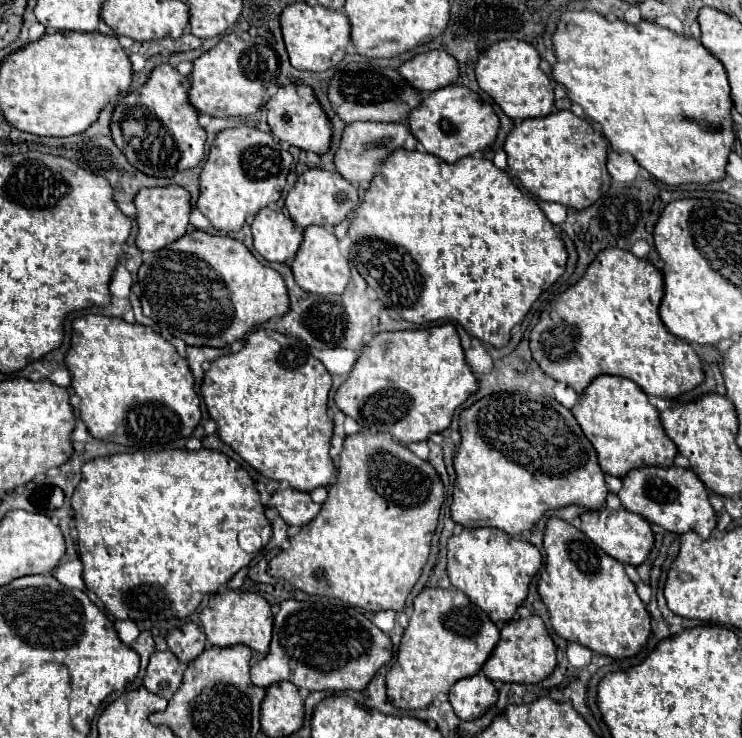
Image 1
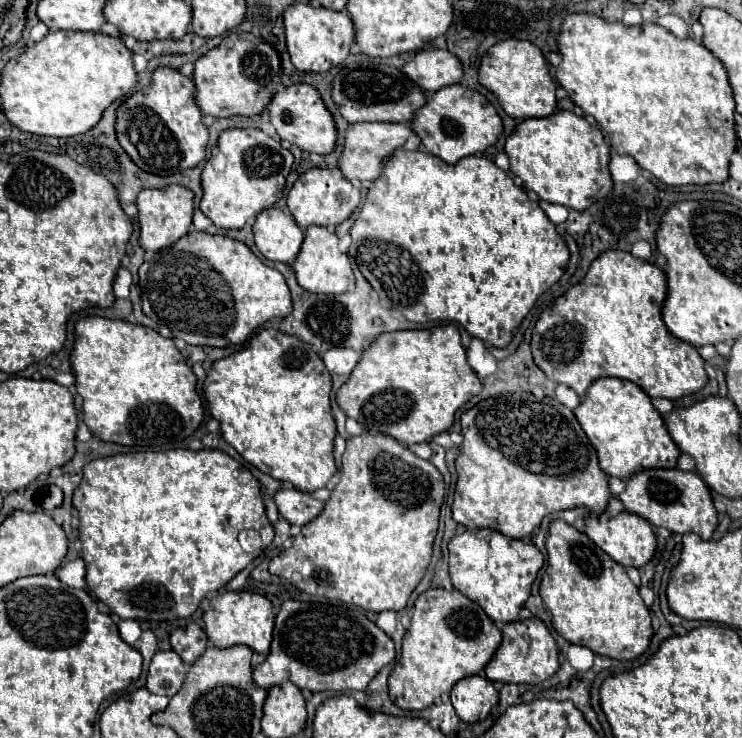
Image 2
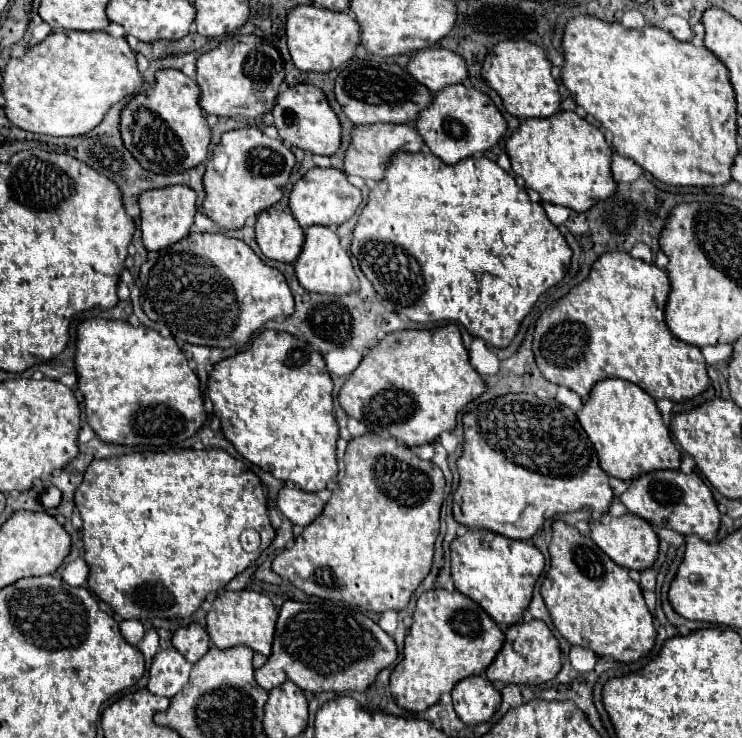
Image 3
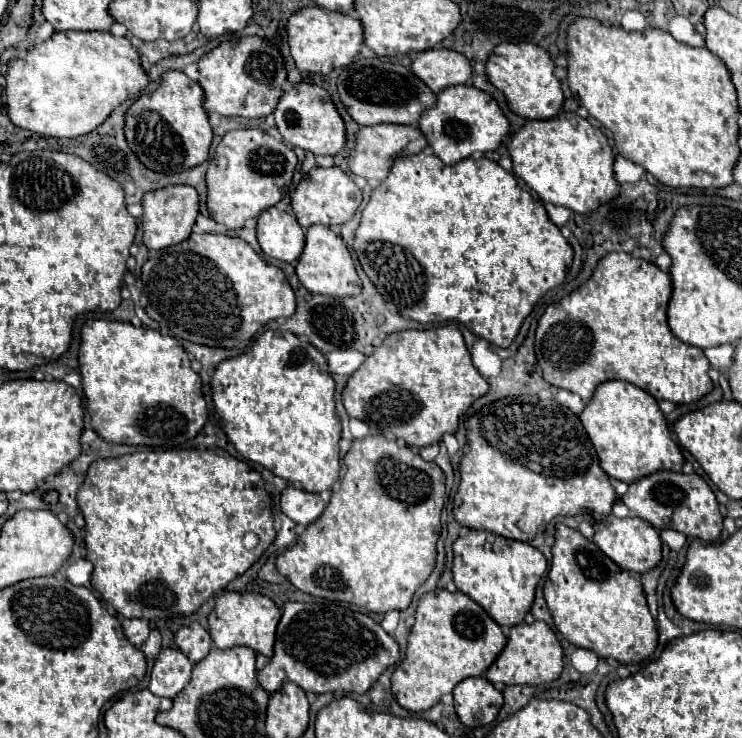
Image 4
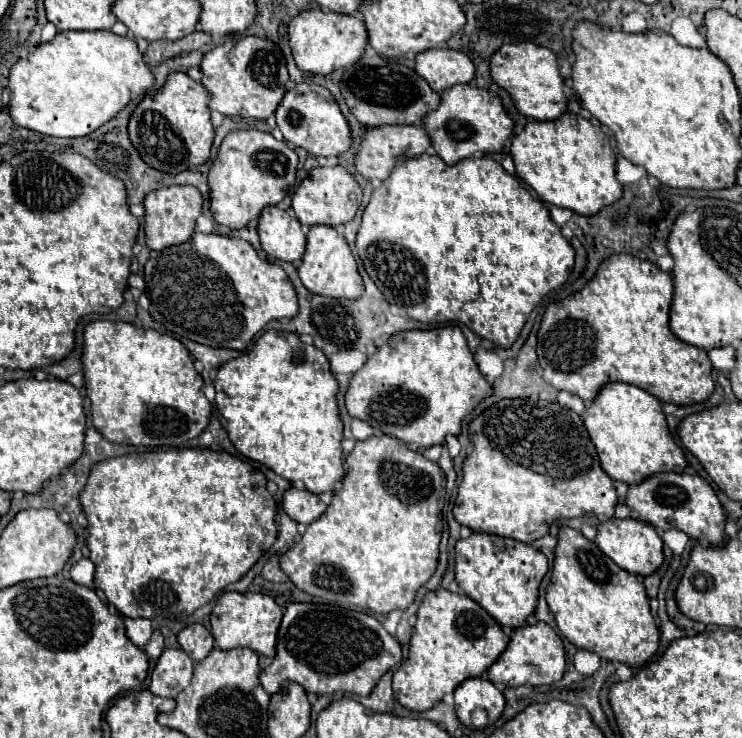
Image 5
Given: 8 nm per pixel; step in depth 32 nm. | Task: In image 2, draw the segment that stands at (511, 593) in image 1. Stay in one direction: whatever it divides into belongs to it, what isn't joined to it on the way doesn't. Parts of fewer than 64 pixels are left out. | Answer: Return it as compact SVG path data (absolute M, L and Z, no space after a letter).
M478 528L454 536L448 552L448 572L456 590L474 600L496 626L518 620L518 612L528 600L532 582L544 564L544 556L534 544L508 538L492 528Z

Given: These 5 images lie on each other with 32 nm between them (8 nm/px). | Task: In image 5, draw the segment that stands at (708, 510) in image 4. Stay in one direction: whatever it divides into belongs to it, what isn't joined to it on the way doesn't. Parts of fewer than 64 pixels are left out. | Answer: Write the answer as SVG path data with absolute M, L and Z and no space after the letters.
M672 472L654 474L648 480L630 486L626 494L626 506L634 514L638 514L640 520L652 524L658 530L676 528L686 532L692 540L700 540L702 544L708 546L718 546L724 540L726 514L712 486L698 474L672 474Z

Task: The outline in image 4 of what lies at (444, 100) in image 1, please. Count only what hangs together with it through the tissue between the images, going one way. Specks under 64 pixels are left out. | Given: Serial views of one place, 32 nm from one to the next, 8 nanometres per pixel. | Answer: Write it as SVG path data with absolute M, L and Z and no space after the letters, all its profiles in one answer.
M458 84L442 90L436 96L436 106L420 116L418 128L426 136L428 146L444 164L456 164L474 152L496 150L502 138L508 134L510 122L490 94L468 84Z

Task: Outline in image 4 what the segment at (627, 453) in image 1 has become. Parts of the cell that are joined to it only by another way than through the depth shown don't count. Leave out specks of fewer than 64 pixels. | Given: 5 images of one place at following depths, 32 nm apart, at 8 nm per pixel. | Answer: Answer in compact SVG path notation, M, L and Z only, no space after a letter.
M622 380L602 382L578 418L596 448L600 468L608 476L632 484L656 470L682 470L682 450L672 440L658 402L638 386Z

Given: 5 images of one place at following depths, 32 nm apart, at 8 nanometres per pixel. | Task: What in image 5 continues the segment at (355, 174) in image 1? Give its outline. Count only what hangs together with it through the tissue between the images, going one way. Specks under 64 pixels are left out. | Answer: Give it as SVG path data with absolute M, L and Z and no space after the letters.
M384 124L384 126L376 126L376 128L366 128L362 144L354 156L354 168L366 180L382 182L390 176L390 172L398 160L420 156L426 152L428 146L430 146L430 140L428 140L428 134L422 130L422 126L386 126Z

